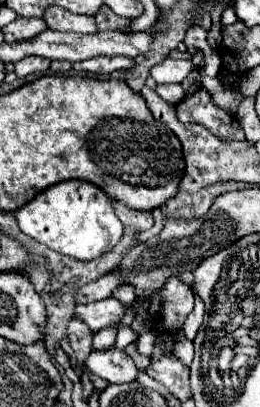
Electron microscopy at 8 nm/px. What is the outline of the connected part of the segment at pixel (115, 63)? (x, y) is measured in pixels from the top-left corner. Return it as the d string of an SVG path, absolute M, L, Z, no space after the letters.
M93 57L93 59L73 63L73 69L79 73L85 71L85 73L99 73L99 75L109 75L113 71L131 69L131 67L135 67L135 61L127 57Z

